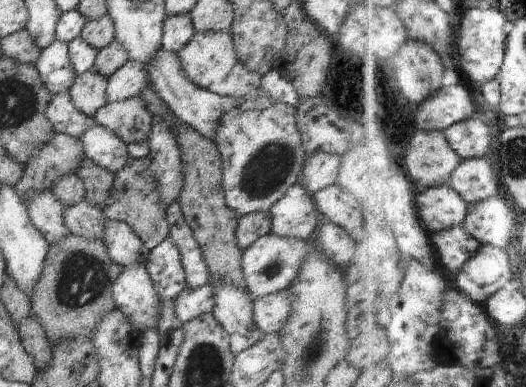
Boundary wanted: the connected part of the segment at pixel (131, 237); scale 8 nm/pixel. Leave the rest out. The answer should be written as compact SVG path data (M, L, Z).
M106 220L102 240L106 245L108 255L114 260L114 263L123 268L132 267L145 260L146 251L143 243L127 223Z

